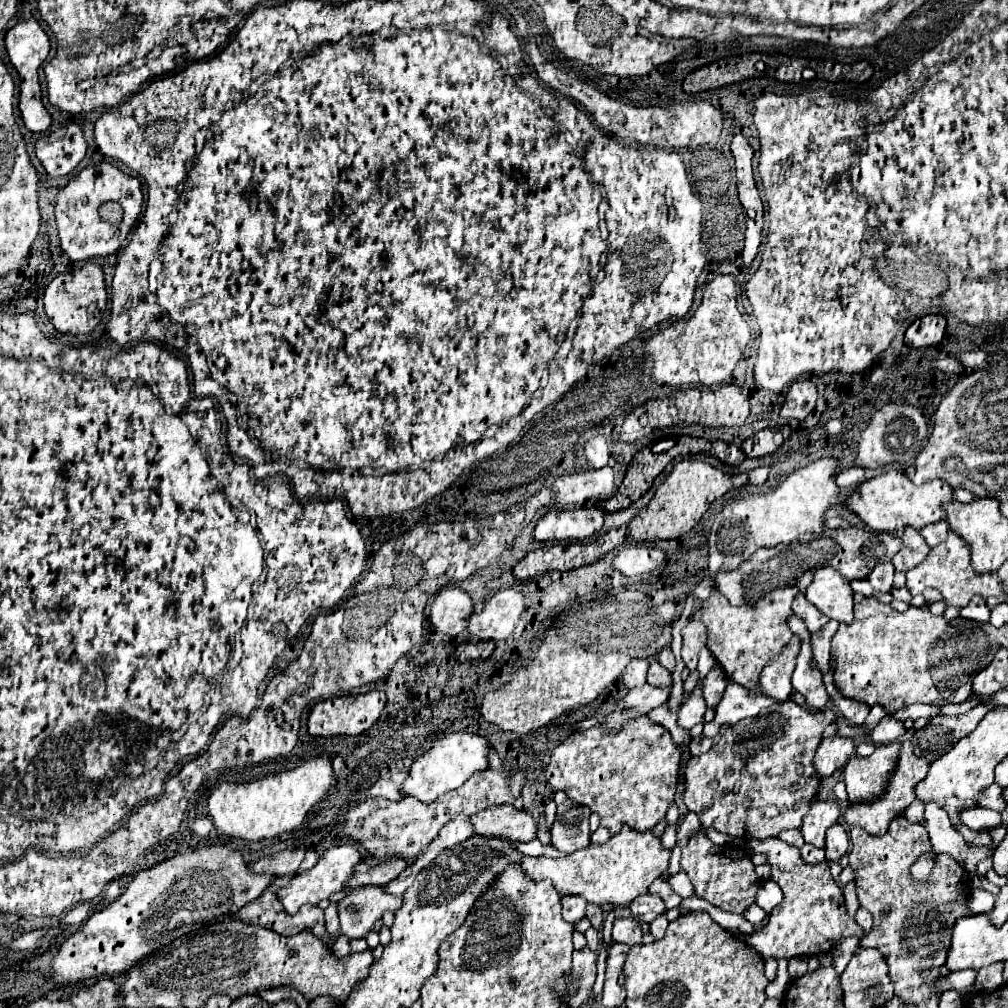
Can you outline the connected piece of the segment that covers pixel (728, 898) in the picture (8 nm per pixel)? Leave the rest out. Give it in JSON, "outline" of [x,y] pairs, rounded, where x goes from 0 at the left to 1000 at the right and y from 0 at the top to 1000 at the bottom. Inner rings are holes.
{"outline":[[[697,824],[688,828],[678,842],[676,850],[676,862],[684,868],[689,888],[719,902],[727,904],[731,908],[737,908],[747,896],[749,896],[749,886],[753,882],[753,872],[749,868],[749,858],[745,856],[743,850],[733,850],[733,842],[727,838],[719,840],[709,840]]]}

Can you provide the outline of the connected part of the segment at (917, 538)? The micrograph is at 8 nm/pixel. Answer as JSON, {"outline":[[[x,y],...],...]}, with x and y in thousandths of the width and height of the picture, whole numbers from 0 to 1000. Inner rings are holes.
{"outline":[[[900,523],[898,531],[894,535],[894,547],[886,553],[886,563],[890,568],[900,568],[906,563],[910,563],[922,549],[922,543],[918,535],[912,531],[910,525]]]}

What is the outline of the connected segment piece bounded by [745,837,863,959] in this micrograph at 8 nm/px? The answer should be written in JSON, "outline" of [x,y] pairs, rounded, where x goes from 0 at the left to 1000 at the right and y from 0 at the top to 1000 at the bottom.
{"outline":[[[771,830],[759,834],[741,834],[739,842],[743,846],[759,846],[761,856],[765,858],[765,872],[775,880],[777,894],[765,904],[761,918],[745,928],[741,936],[753,943],[757,949],[771,949],[771,951],[785,951],[791,947],[803,949],[811,945],[822,945],[832,932],[850,928],[854,930],[856,924],[838,904],[836,884],[824,872],[822,856],[814,854],[803,858],[797,854],[795,844],[777,836]]]}

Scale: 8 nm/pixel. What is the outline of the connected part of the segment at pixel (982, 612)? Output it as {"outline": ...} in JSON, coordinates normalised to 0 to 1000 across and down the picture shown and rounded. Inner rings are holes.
{"outline":[[[969,590],[969,592],[965,592],[963,596],[961,596],[961,600],[959,602],[955,602],[953,604],[953,612],[955,614],[963,614],[963,616],[973,616],[973,618],[979,618],[981,616],[981,604],[979,604],[979,600],[977,600],[977,596]]]}

